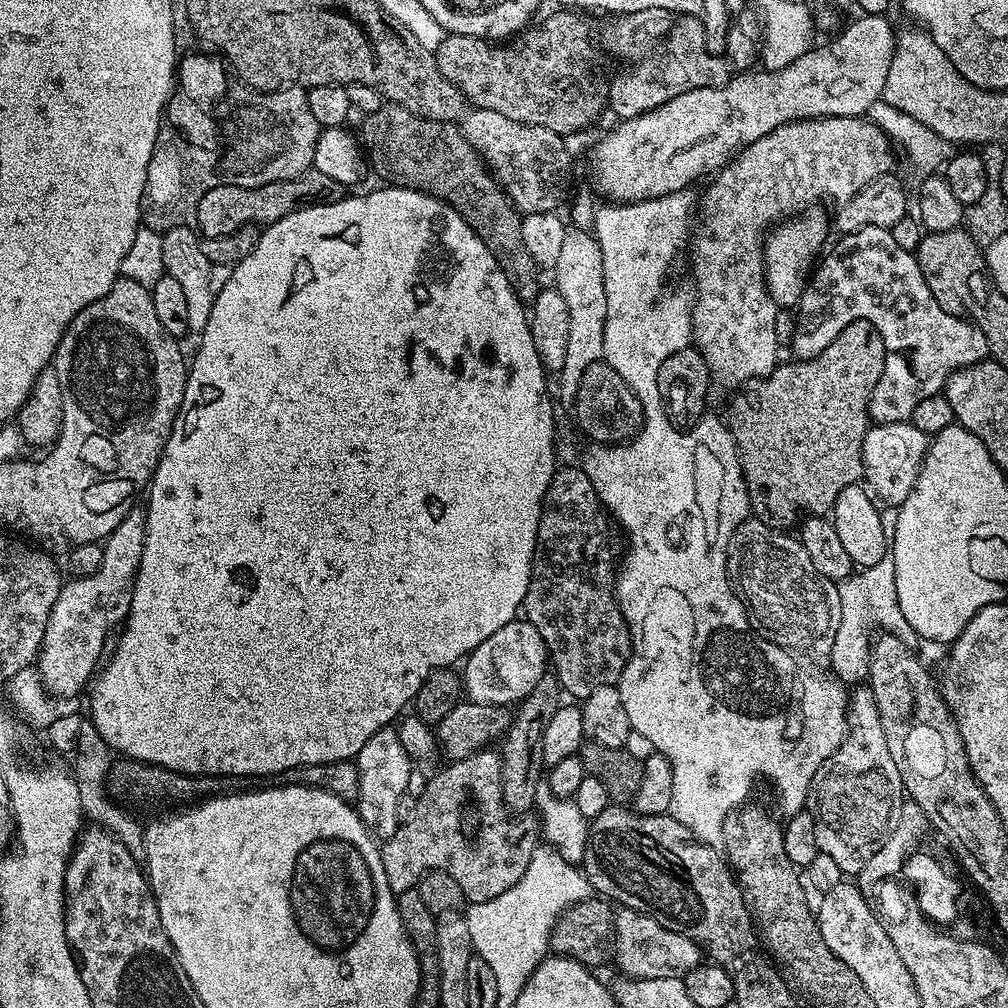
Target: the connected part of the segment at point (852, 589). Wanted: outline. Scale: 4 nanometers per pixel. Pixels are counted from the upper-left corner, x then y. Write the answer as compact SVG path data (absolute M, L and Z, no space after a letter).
M890 554L882 558L877 565L857 571L851 578L839 581L838 587L842 602L842 622L838 626L838 634L834 634L834 650L830 657L830 664L834 667L852 668L855 664L865 663L866 649L870 644L868 631L871 628L880 627L880 630L905 642L913 639L910 622L902 618L902 610L898 606L896 571L894 558Z

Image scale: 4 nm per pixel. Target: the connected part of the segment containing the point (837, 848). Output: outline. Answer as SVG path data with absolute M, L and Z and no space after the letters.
M868 686L852 688L848 697L848 735L844 737L831 760L825 760L815 781L810 796L810 811L816 831L816 846L822 855L829 855L844 874L860 873L874 854L878 854L898 826L902 806L906 802L904 783L890 758L886 747L886 734L882 730L882 718L878 716L878 702L874 700L872 689Z

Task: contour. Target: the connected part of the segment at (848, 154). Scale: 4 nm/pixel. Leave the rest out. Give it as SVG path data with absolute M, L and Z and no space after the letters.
M819 116L817 120L795 120L794 122L790 122L789 124L778 126L774 130L770 130L770 134L766 134L762 138L758 138L758 142L750 142L750 146L746 146L742 149L742 151L736 153L736 155L733 156L732 159L729 160L728 163L725 164L719 172L715 173L715 175L711 177L710 183L712 183L712 185L710 185L709 188L705 190L704 205L702 205L700 208L701 214L704 215L704 225L701 226L700 233L698 233L697 236L695 233L695 235L693 235L690 240L690 248L692 244L692 276L694 279L696 279L696 301L694 299L691 301L690 311L692 313L691 343L702 354L702 358L706 362L706 366L708 367L711 379L715 381L715 383L717 380L717 382L720 383L722 387L732 388L731 390L736 390L741 386L750 383L751 380L764 379L765 376L769 376L769 374L774 371L774 369L776 369L776 365L778 363L778 357L776 357L776 312L778 313L778 306L772 301L772 295L768 293L768 285L764 283L764 241L766 230L771 229L773 225L775 225L781 218L795 217L797 214L803 213L809 206L815 205L817 202L820 202L816 200L833 200L833 205L836 206L850 202L850 198L854 198L854 194L858 194L858 190L862 190L866 187L867 184L877 180L879 176L887 176L893 171L892 167L894 167L896 164L895 155L897 156L897 153L894 151L894 145L892 141L888 139L888 135L886 135L878 125L873 124L871 120L865 118L864 116Z

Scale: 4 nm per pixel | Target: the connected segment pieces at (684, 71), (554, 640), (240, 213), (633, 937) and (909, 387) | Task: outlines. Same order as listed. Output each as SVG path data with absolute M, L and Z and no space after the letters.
M651 8L650 10L638 10L637 12L626 12L623 14L616 14L611 17L612 20L604 28L604 44L602 40L602 48L605 53L608 52L612 56L617 56L622 63L628 64L616 77L611 77L608 86L608 103L607 107L610 112L616 115L616 118L620 120L629 120L635 116L641 116L646 114L650 110L654 110L658 106L662 106L666 102L670 102L670 98L678 98L678 94L686 94L686 90L698 90L699 88L717 88L722 86L728 79L730 79L730 68L726 63L725 57L723 55L714 53L709 50L706 46L706 38L704 37L704 27L698 22L698 18L693 16L682 16L675 12L667 12L661 8Z
M557 467L552 476L550 486L544 495L544 505L540 508L540 521L536 531L536 549L532 555L532 577L530 586L526 590L526 598L522 605L523 615L536 627L538 634L542 634L544 645L548 647L551 667L554 669L554 675L560 681L560 687L565 693L579 698L588 697L588 695L599 687L610 687L619 681L622 670L632 653L632 639L630 630L624 624L624 615L620 613L620 605L616 603L616 578L618 573L618 564L612 561L612 528L610 523L610 513L604 507L603 502L598 498L594 486L590 486L590 478L586 478L583 467L564 468Z
M320 173L313 176L310 182L275 184L271 188L256 192L235 191L232 188L214 191L212 196L208 196L208 200L204 200L200 216L204 216L204 224L212 224L216 232L223 232L224 235L234 234L240 228L255 224L267 226L276 220L286 218L286 214L297 212L299 208L309 208L311 204L333 204L344 199L345 195L345 185L334 182L334 178L326 178L326 174Z
M617 907L614 912L610 952L616 955L616 964L625 977L633 980L642 978L683 977L702 963L702 948L695 940L677 932L666 930L652 916L636 912L632 908Z
M866 226L862 230L845 232L839 239L832 249L829 247L823 253L822 259L815 265L810 279L805 283L804 293L800 295L800 303L794 309L796 325L792 328L793 357L796 360L812 360L822 354L822 350L830 346L830 342L834 342L834 338L838 338L838 334L850 326L850 322L870 322L884 343L884 369L868 403L868 419L873 425L911 421L914 406L918 406L922 398L941 395L944 384L953 372L977 364L989 355L986 334L982 334L982 330L967 319L959 320L955 311L945 310L938 303L915 255L902 250L902 246L894 242L891 228Z

